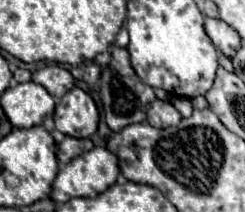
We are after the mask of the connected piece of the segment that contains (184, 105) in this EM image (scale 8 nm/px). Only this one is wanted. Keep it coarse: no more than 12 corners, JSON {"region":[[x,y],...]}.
{"region":[[172,97],[170,103],[182,117],[192,115],[192,103],[186,97]]}

